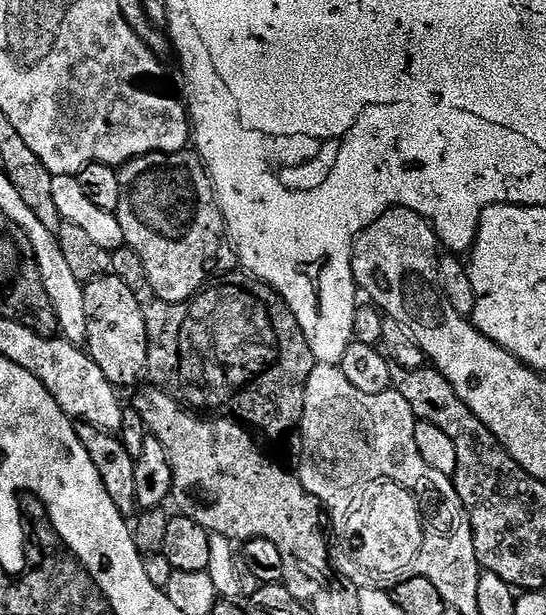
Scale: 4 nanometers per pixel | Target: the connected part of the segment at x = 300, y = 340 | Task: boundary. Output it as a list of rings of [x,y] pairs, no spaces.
[[[114,249],[111,254],[111,276],[122,279],[122,283],[134,291],[138,307],[142,307],[142,319],[146,319],[146,377],[152,380],[149,382],[155,388],[170,394],[189,410],[203,411],[220,419],[235,419],[253,430],[261,429],[268,437],[284,437],[291,429],[292,432],[299,430],[306,383],[310,379],[310,371],[314,371],[318,362],[310,351],[298,319],[294,319],[287,303],[276,290],[251,275],[243,275],[220,281],[217,285],[209,284],[188,301],[170,303],[163,301],[154,291],[146,275],[146,267],[142,267],[142,259],[133,249]]]

